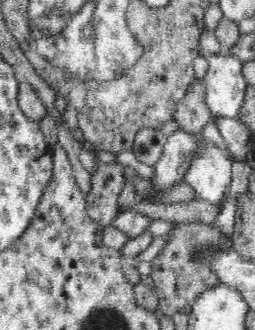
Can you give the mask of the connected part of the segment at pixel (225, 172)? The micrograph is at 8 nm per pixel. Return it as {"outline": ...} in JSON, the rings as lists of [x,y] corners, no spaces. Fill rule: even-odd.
{"outline":[[[201,131],[191,135],[194,138],[193,158],[182,182],[191,186],[198,198],[222,204],[232,180],[229,154],[206,142]]]}

